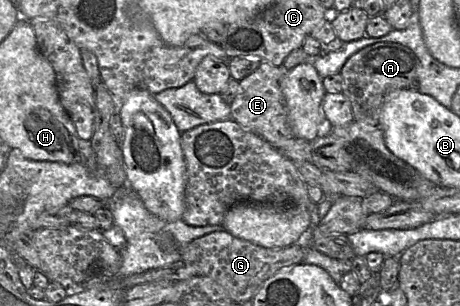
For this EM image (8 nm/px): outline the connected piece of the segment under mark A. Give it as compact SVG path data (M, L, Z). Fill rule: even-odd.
M380 42L354 53L343 65L342 93L350 101L353 121L379 127L379 117L386 97L397 90L418 90L417 72L419 59L407 46L399 43Z

